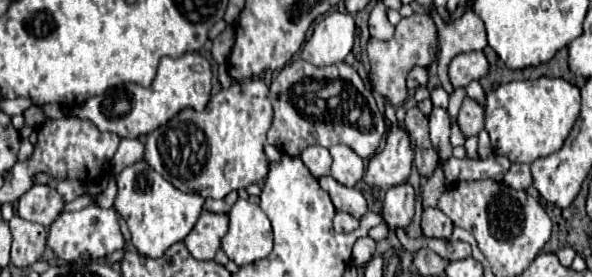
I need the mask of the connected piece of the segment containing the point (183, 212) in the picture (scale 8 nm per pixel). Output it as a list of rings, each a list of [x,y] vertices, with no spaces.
[[[144,159],[122,169],[116,177],[116,187],[118,195],[114,201],[114,209],[126,219],[132,243],[138,249],[138,253],[152,259],[162,257],[172,243],[184,241],[184,237],[192,231],[204,207],[202,195],[178,191],[160,173],[156,173]]]

